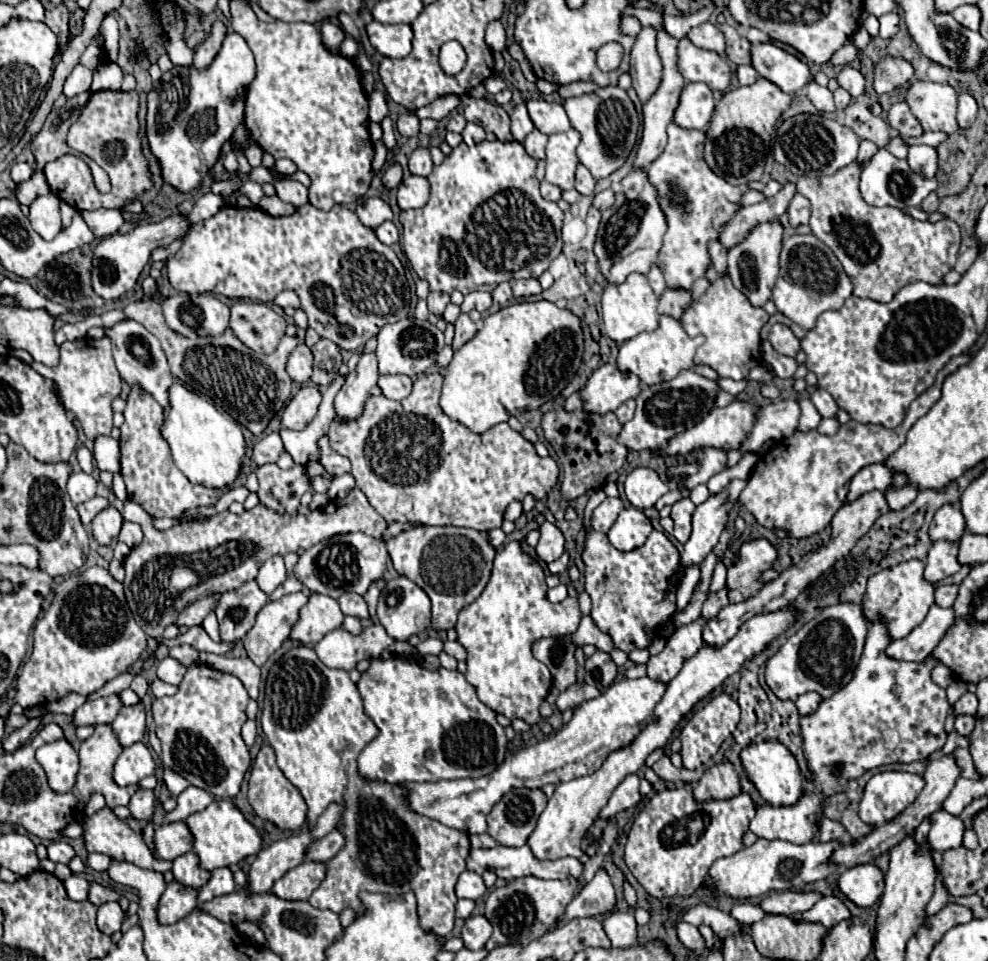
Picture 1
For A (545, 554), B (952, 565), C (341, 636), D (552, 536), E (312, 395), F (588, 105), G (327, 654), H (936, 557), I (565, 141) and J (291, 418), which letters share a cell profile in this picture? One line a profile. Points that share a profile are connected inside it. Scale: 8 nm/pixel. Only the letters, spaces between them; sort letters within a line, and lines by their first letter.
A D
B H
C G
E J
F
I

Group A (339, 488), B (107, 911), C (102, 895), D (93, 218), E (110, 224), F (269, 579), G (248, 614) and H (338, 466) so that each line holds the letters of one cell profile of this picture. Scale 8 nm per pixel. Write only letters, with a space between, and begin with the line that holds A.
A
B
C
D E
F
G
H

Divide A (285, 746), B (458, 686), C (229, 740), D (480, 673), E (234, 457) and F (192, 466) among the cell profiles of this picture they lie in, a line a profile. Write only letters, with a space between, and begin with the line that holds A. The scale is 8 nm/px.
A
B
C
D
E F

